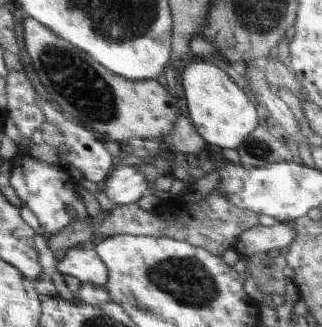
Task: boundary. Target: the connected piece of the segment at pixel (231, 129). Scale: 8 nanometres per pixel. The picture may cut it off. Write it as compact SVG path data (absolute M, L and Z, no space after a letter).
M211 62L189 64L179 77L187 100L190 121L196 131L210 146L236 149L261 124L257 104L249 94L233 81L225 70L213 66Z

